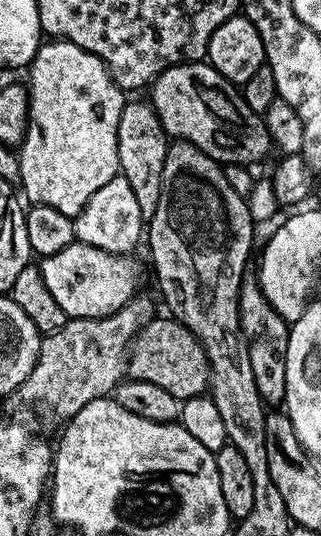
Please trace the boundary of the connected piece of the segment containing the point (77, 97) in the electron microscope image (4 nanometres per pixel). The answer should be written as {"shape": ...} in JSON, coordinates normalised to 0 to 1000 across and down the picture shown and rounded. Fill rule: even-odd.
{"shape":[[[150,73],[128,82],[121,95],[106,103],[97,121],[84,123],[87,151],[87,235],[75,246],[75,259],[56,272],[62,284],[62,345],[75,351],[75,360],[90,368],[100,382],[140,382],[168,386],[168,394],[193,394],[193,401],[234,409],[259,394],[268,379],[280,379],[280,364],[293,356],[308,356],[324,343],[343,341],[374,323],[374,299],[368,297],[368,222],[380,222],[380,207],[393,194],[389,168],[371,166],[355,155],[349,136],[324,121],[305,103],[243,88],[243,80],[218,80],[196,73]]]}

